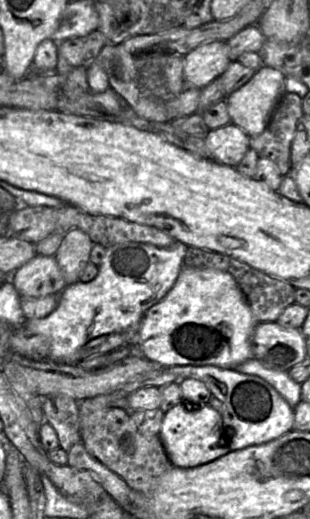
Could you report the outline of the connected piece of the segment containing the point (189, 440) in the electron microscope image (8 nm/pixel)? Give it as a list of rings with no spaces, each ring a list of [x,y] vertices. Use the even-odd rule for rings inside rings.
[[[187,402],[177,404],[164,414],[158,436],[171,464],[179,468],[197,467],[231,452],[225,443],[222,414],[209,403],[203,406]],[[190,405],[195,407],[192,408]]]

